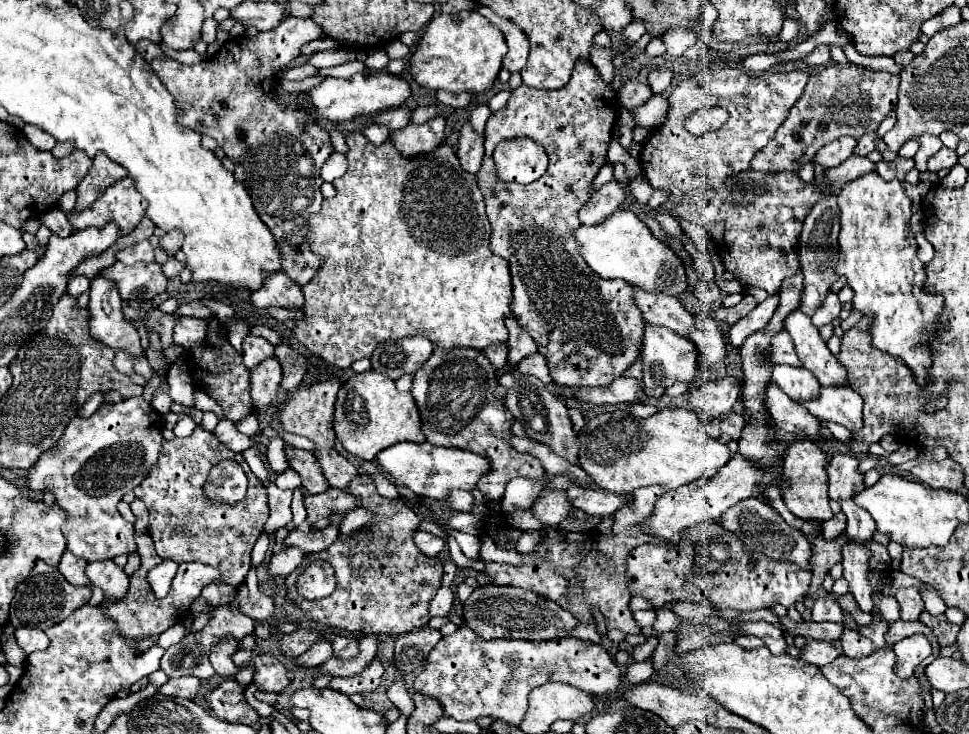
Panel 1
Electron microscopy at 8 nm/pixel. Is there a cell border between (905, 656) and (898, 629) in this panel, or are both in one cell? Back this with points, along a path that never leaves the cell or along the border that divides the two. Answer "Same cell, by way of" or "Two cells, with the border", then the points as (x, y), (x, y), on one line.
Two cells, with the border (892, 646), (896, 642), (914, 634), (924, 634), (931, 642)

